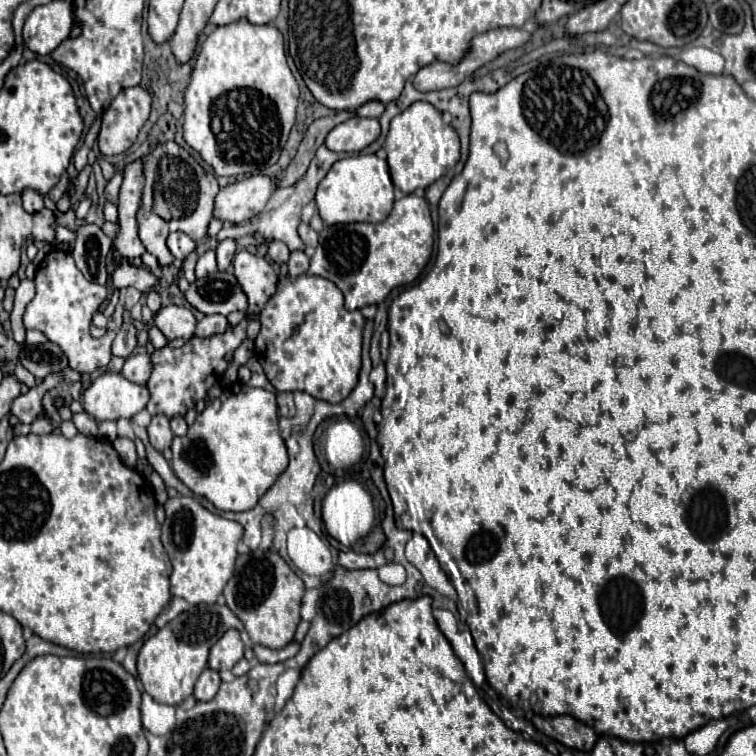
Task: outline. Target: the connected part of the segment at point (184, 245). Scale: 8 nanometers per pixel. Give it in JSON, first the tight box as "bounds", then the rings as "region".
{"bounds":[168,232,196,260],"region":[[[176,232],[176,234],[170,234],[168,236],[168,248],[170,248],[170,252],[172,252],[174,258],[184,260],[190,252],[194,252],[196,244],[194,244],[194,240],[188,234]]]}

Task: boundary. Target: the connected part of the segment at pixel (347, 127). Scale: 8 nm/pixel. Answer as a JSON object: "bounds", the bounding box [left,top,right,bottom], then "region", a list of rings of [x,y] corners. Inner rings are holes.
{"bounds":[326,118,380,152],"region":[[[350,118],[338,124],[326,136],[326,148],[332,152],[360,152],[380,136],[380,124],[376,118]]]}

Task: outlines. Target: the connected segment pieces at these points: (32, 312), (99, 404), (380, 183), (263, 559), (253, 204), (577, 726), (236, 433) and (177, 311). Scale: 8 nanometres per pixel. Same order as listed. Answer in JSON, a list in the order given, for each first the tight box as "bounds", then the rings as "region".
[{"bounds":[24,250,114,374],"region":[[[52,250],[40,262],[36,270],[36,296],[28,302],[24,310],[24,326],[40,330],[50,342],[56,342],[70,360],[72,370],[82,370],[90,374],[98,368],[106,368],[112,352],[114,332],[94,338],[90,334],[92,316],[98,312],[100,304],[106,300],[106,288],[88,282],[74,264],[74,258],[68,250]]]},{"bounds":[84,372,150,422],"region":[[[104,372],[84,392],[84,410],[98,422],[132,418],[148,400],[150,392],[144,384],[130,382],[120,372]]]},{"bounds":[316,154,394,224],"region":[[[358,154],[338,160],[332,170],[324,176],[316,190],[316,204],[320,218],[326,224],[348,224],[348,222],[382,222],[388,218],[394,204],[394,184],[386,160],[376,154]]]},{"bounds":[224,550,304,648],"region":[[[252,550],[236,558],[236,570],[224,588],[226,606],[244,622],[254,644],[266,648],[284,648],[292,642],[300,622],[300,600],[304,582],[290,570],[276,550]]]},{"bounds":[212,176,276,224],"region":[[[248,176],[236,184],[220,188],[214,200],[212,216],[220,222],[244,224],[266,208],[266,202],[276,190],[276,182],[268,176]]]},{"bounds":[532,716,598,752],"region":[[[534,716],[532,722],[546,736],[562,742],[566,748],[572,748],[572,750],[592,752],[598,740],[598,734],[590,726],[578,722],[572,716],[550,716],[550,718]]]},{"bounds":[170,382,288,512],"region":[[[236,382],[236,384],[228,386],[228,388],[222,392],[220,398],[212,400],[212,402],[198,414],[196,422],[188,428],[188,434],[186,434],[186,436],[176,436],[176,438],[172,440],[172,446],[170,446],[170,448],[172,448],[172,454],[174,454],[174,458],[170,460],[170,466],[172,466],[174,474],[176,474],[176,478],[182,480],[196,496],[202,496],[202,498],[210,500],[218,510],[224,510],[224,512],[226,512],[226,510],[230,510],[230,512],[244,512],[244,510],[250,510],[252,506],[256,506],[258,498],[274,484],[274,480],[276,480],[276,478],[286,470],[286,466],[288,466],[288,452],[286,452],[286,444],[284,444],[282,436],[280,436],[280,426],[278,426],[278,404],[276,404],[276,396],[274,396],[272,392],[262,390],[262,388],[250,388],[250,386],[242,384],[242,382]]]},{"bounds":[154,304,196,340],"region":[[[170,304],[166,308],[160,308],[154,314],[154,324],[168,340],[174,340],[174,338],[190,340],[194,336],[196,318],[190,308]]]}]

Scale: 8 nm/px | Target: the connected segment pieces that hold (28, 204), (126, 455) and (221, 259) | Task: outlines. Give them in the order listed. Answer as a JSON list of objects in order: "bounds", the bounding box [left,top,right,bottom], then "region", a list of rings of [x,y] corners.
[{"bounds":[22,188,44,212],"region":[[[26,188],[24,192],[22,192],[22,200],[24,200],[24,210],[26,212],[40,212],[42,208],[44,208],[44,196],[42,194],[38,194],[36,190],[30,190],[30,188]]]},{"bounds":[114,438,138,468],"region":[[[116,438],[114,448],[118,450],[122,462],[124,462],[128,468],[136,468],[138,456],[136,456],[136,446],[134,446],[132,440],[128,440],[128,438]]]},{"bounds":[216,238,238,270],"region":[[[232,238],[222,240],[222,242],[216,246],[216,258],[218,258],[218,268],[220,268],[220,270],[226,270],[226,268],[230,266],[236,250],[238,250],[238,246],[236,246],[236,242],[234,242]]]}]

